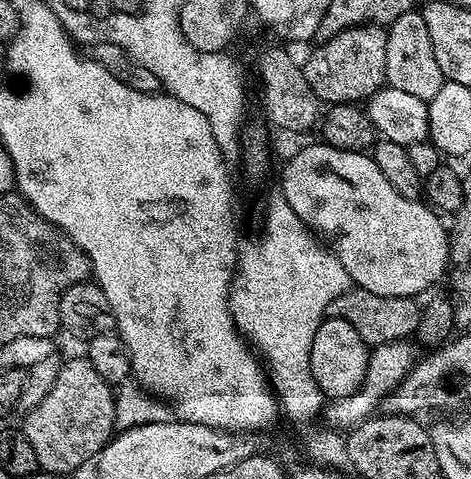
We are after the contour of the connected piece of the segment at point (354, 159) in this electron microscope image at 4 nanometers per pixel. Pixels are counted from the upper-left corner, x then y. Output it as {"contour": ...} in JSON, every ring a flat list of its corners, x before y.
{"contour":[[318,145,301,147,284,164,278,189,285,196,289,208,293,208,303,223,337,256,345,272,349,272,352,283,365,292,377,292,377,296,415,298,438,278,442,279,447,273,451,247,444,219,426,201,401,196,401,192,385,180,370,153]]}

